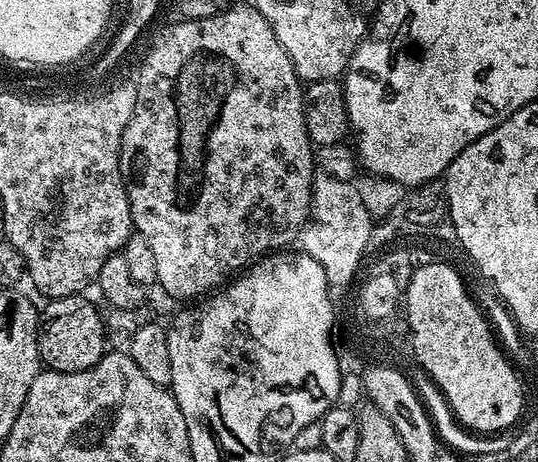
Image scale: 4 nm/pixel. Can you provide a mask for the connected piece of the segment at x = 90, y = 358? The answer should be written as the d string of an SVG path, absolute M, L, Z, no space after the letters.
M78 295L75 297L55 297L48 302L46 309L42 308L39 313L39 324L37 327L37 346L39 347L39 355L41 356L41 364L45 369L54 369L60 373L74 373L75 371L87 371L95 363L99 363L99 359L105 356L107 346L105 346L105 337L107 338L107 325L103 320L103 313L96 309L91 302L88 301L88 296Z

